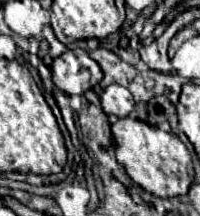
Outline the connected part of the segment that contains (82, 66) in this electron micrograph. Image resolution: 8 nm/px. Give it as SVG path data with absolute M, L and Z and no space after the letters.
M70 49L54 59L52 79L60 91L82 95L102 81L102 69L84 49Z

